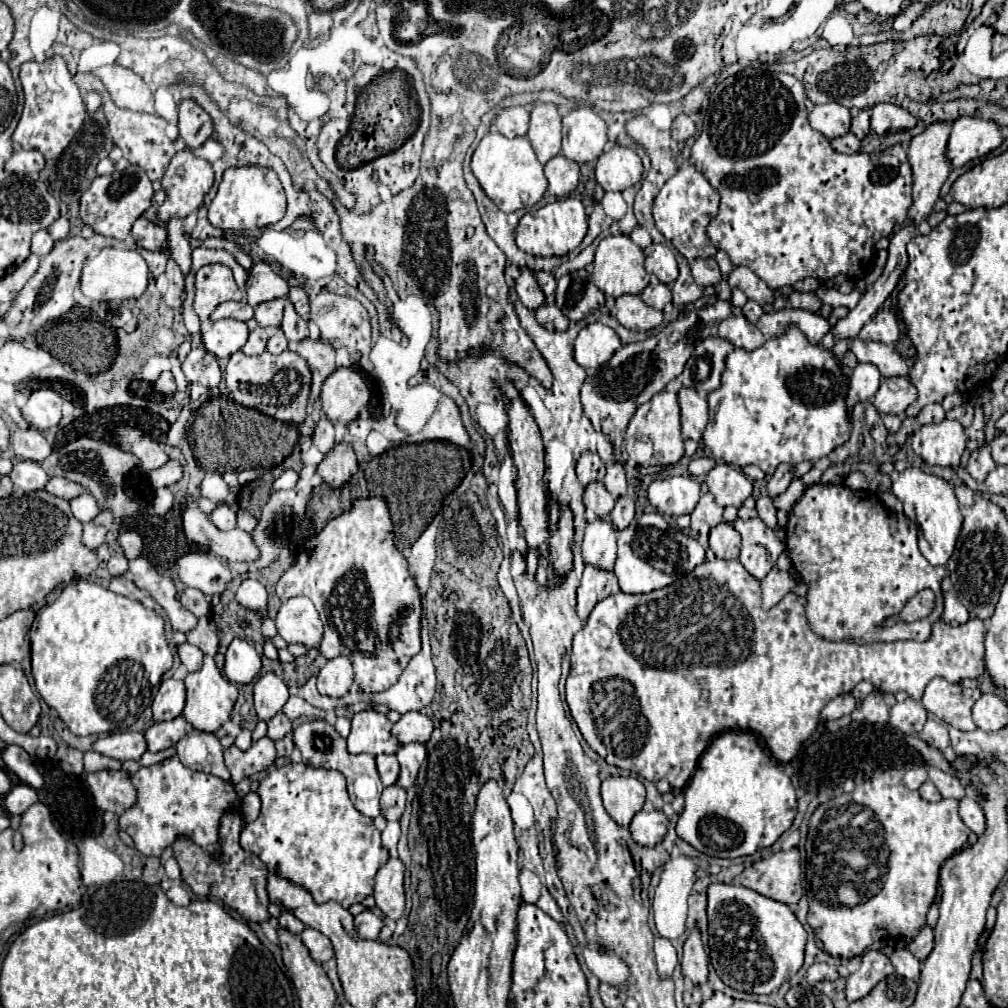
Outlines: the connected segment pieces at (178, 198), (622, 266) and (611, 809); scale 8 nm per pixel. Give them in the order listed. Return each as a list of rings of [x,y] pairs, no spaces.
[[[192,149],[178,151],[172,157],[172,161],[170,161],[170,165],[168,165],[168,169],[162,177],[162,187],[166,191],[166,201],[158,209],[158,219],[168,221],[174,215],[176,217],[186,217],[188,213],[196,211],[204,203],[204,197],[208,195],[212,183],[214,183],[214,171],[212,171],[212,165],[206,159],[196,157]]]
[[[628,235],[604,237],[596,247],[592,279],[598,285],[598,289],[604,291],[610,297],[620,297],[624,293],[632,293],[632,295],[642,293],[644,287],[650,283],[650,275],[648,275],[648,271],[644,267],[642,249],[638,245],[634,245]]]
[[[608,777],[602,781],[602,801],[608,815],[622,827],[642,809],[646,799],[644,785],[636,777]]]

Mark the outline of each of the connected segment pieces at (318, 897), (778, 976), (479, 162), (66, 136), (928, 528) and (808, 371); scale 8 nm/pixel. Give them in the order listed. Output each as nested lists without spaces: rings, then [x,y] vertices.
[[[288,763],[284,767],[270,769],[270,773],[260,781],[258,795],[262,799],[262,811],[256,821],[244,825],[240,845],[246,851],[256,853],[268,871],[302,885],[312,893],[316,903],[334,899],[348,909],[372,895],[374,875],[388,861],[388,851],[382,847],[380,831],[374,827],[372,819],[362,815],[350,801],[342,773],[312,769],[304,763]]]
[[[714,883],[708,887],[708,933],[710,933],[710,961],[718,973],[718,977],[732,989],[754,993],[754,995],[770,995],[780,989],[784,981],[794,977],[804,961],[804,945],[806,931],[800,921],[794,917],[788,905],[772,901],[768,897],[760,897],[760,893],[752,893],[752,889],[742,885],[724,885]]]
[[[488,131],[482,141],[478,143],[472,161],[470,161],[472,173],[478,179],[484,193],[504,211],[512,213],[522,207],[536,205],[546,191],[546,177],[542,171],[542,163],[536,159],[536,153],[526,137],[514,137],[508,139],[498,131]]]
[[[54,55],[42,63],[22,63],[20,83],[24,89],[24,111],[16,131],[12,133],[12,141],[18,143],[22,149],[40,151],[46,159],[62,155],[78,133],[82,121],[86,119],[84,99],[66,67],[66,61],[60,55]]]
[[[908,467],[894,481],[892,493],[902,501],[906,517],[918,525],[918,529],[920,529],[918,546],[922,555],[928,559],[928,563],[946,565],[950,555],[954,553],[956,537],[958,537],[960,525],[962,525],[962,517],[960,517],[960,509],[958,509],[958,501],[956,501],[952,485],[946,483],[938,475]]]
[[[790,325],[782,335],[768,339],[758,349],[746,351],[736,347],[726,357],[722,385],[708,393],[708,425],[702,441],[714,459],[722,459],[736,469],[758,465],[766,475],[772,475],[782,463],[818,461],[850,439],[852,419],[846,407],[848,389],[848,379],[834,355],[822,345],[812,345],[796,325]]]

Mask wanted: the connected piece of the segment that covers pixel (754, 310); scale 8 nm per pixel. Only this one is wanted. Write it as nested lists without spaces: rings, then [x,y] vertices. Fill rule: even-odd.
[[[748,299],[748,303],[742,307],[742,311],[744,311],[744,315],[748,317],[748,321],[752,321],[752,323],[756,323],[756,321],[760,319],[760,315],[764,313],[764,311],[762,311],[762,305],[756,303],[756,301],[752,301],[752,299]]]

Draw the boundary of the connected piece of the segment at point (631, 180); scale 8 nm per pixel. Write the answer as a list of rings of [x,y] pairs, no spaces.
[[[614,145],[606,149],[596,161],[596,181],[602,185],[604,191],[624,191],[628,185],[638,183],[640,175],[642,175],[642,161],[632,147]]]

